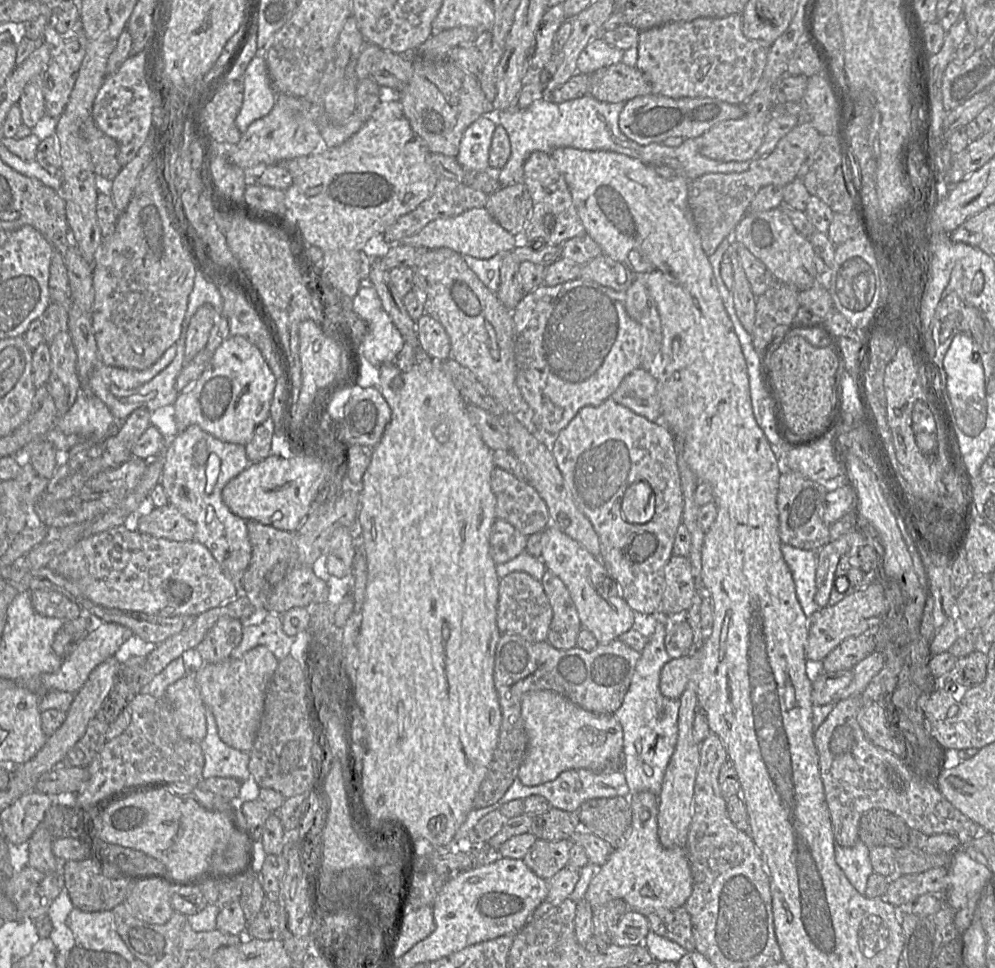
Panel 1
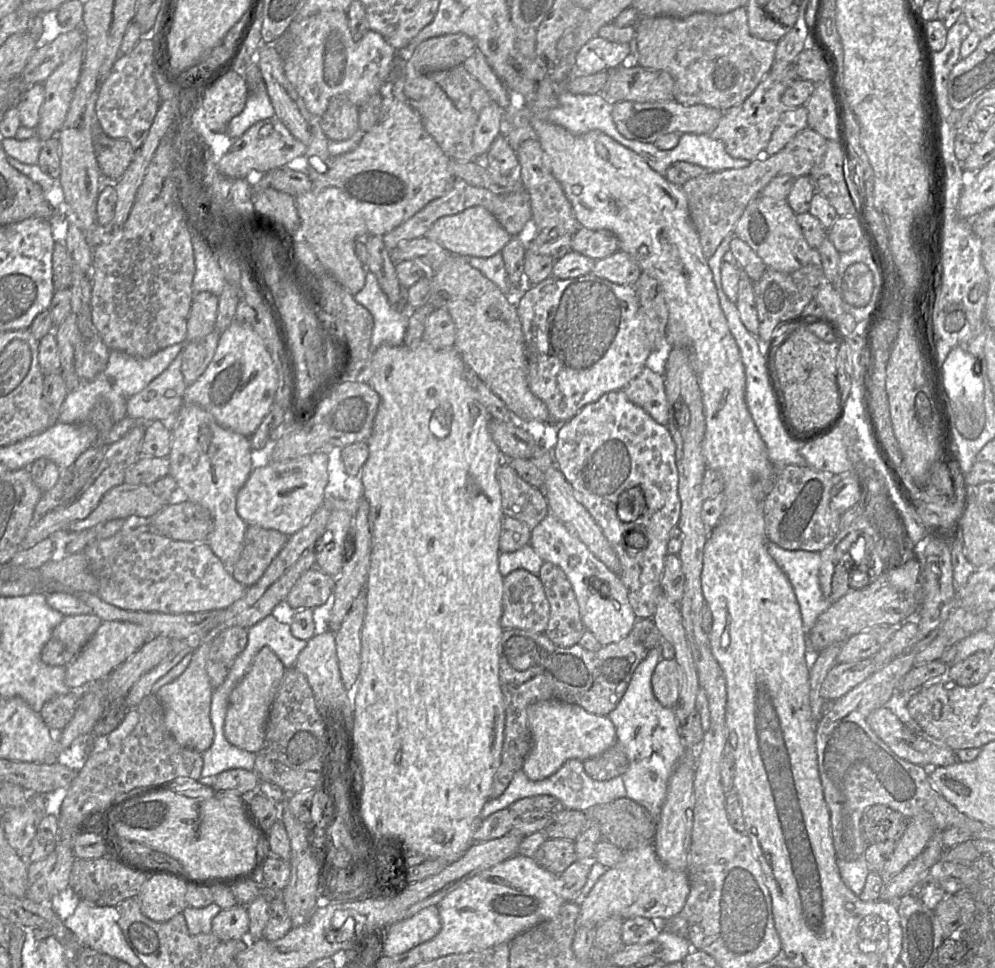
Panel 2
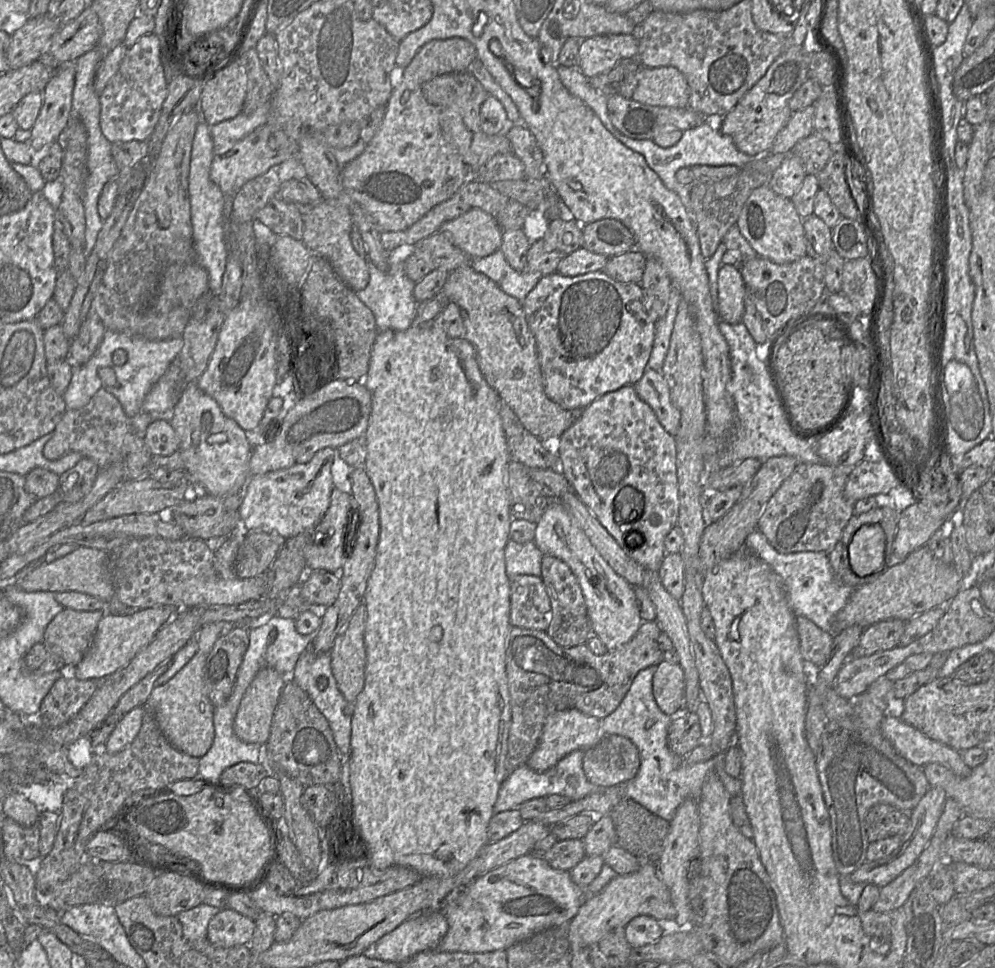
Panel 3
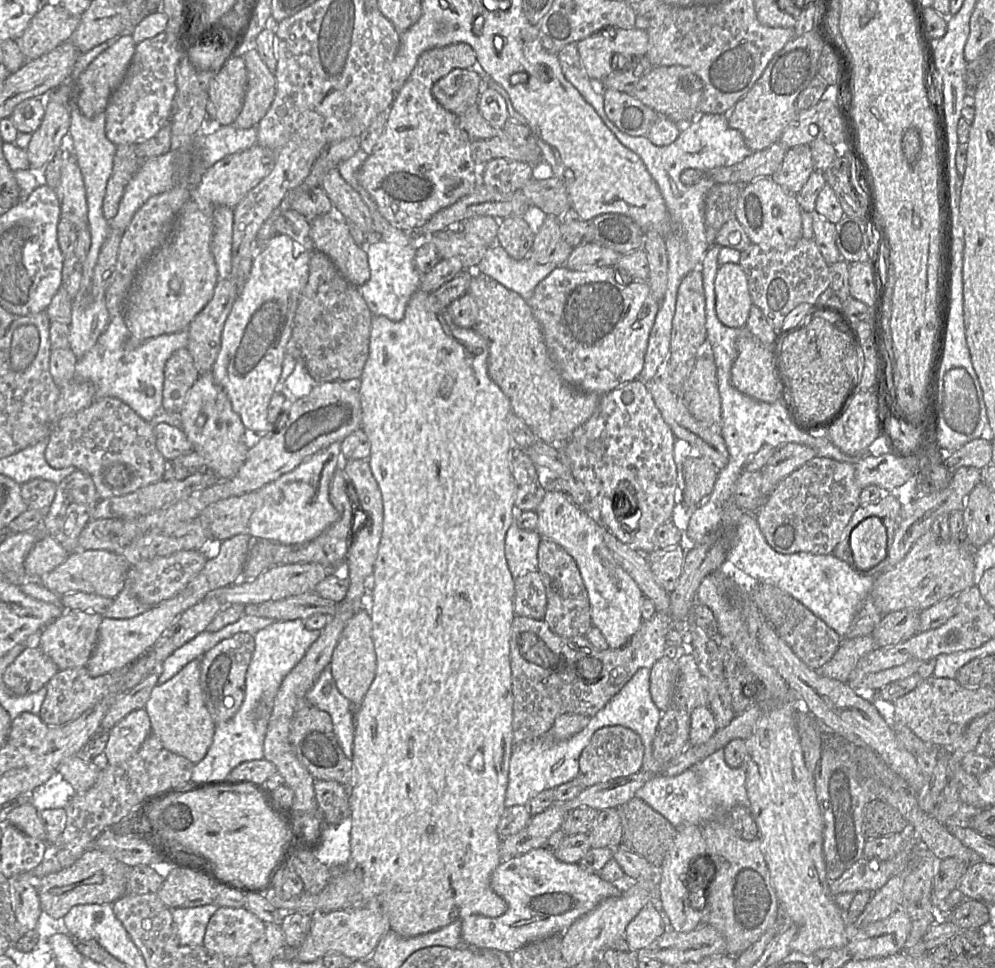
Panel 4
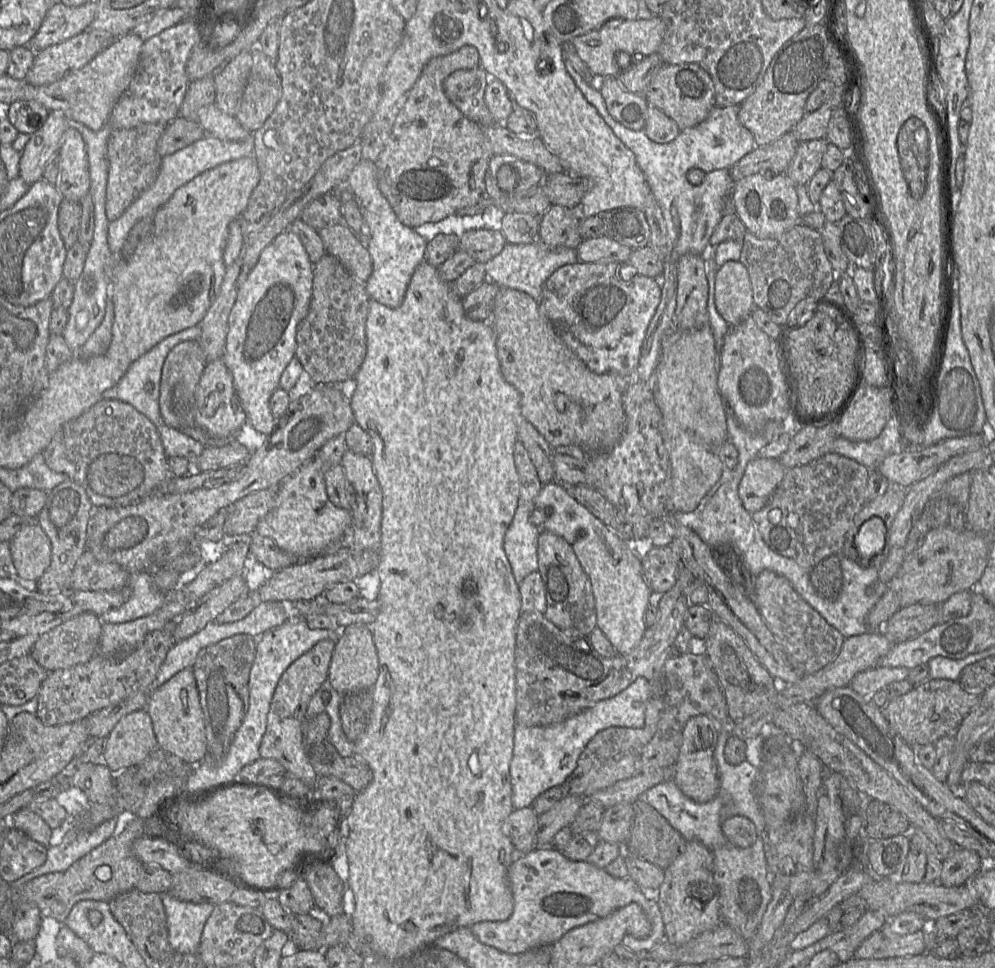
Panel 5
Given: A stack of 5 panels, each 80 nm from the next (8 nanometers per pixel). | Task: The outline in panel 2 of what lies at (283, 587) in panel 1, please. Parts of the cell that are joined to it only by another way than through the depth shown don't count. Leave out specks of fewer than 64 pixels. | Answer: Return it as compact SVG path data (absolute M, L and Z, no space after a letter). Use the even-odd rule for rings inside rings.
M248 525L239 560L231 567L233 577L247 588L263 576L290 536L277 530ZM314 566L301 575L286 597L296 611L314 609L326 603L333 594L336 580Z

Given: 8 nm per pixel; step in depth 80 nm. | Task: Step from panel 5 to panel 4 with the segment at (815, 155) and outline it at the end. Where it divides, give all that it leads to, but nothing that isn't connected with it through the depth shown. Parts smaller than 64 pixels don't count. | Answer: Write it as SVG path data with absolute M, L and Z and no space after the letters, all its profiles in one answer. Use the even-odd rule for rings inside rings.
M810 145L787 149L780 168L771 178L789 193L797 195L815 170Z

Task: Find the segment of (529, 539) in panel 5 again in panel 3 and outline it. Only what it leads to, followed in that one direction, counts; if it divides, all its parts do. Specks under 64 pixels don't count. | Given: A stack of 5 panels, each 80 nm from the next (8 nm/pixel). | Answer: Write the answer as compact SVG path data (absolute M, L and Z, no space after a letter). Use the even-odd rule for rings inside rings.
M511 539L505 547L506 573L509 579L519 575L541 576L543 554L534 541L518 543Z

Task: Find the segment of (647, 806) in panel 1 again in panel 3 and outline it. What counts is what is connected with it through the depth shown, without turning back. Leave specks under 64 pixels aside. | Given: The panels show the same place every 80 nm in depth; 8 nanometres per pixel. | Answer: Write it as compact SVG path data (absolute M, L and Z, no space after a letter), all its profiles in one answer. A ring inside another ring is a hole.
M642 861L638 870L629 874L618 874L600 891L589 896L580 906L577 914L570 920L569 944L571 951L587 946L597 946L597 943L604 935L615 928L624 928L630 920L638 915L649 915L660 920L667 927L667 922L674 919L675 914L676 910L670 892L659 877L656 864L650 861Z

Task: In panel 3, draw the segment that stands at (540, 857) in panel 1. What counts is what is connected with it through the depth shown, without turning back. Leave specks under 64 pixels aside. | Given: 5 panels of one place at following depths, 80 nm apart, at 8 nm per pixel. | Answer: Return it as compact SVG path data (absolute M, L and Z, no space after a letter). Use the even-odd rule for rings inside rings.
M575 838L558 840L540 855L551 867L569 871L584 858L585 854L583 839Z

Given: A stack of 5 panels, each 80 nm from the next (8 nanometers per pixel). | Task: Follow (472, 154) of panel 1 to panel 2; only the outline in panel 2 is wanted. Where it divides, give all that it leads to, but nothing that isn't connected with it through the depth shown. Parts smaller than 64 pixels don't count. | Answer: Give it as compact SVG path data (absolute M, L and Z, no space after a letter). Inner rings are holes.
M494 101L481 110L473 134L473 147L478 159L483 159L490 149L491 144L500 134L504 111Z

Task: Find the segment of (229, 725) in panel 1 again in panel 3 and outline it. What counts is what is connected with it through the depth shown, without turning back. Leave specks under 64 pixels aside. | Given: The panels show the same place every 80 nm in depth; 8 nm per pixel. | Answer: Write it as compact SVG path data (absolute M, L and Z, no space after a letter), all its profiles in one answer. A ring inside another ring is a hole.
M261 669L247 688L238 707L233 730L235 735L245 743L264 745L270 735L273 715L282 689L289 677L283 677L275 669Z

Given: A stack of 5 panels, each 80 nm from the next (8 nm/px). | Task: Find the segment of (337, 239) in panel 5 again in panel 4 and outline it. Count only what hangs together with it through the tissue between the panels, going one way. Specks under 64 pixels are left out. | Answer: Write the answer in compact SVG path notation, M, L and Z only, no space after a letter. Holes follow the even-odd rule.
M336 212L311 219L310 236L315 251L326 254L350 284L360 287L369 280L367 254L354 242L348 223Z

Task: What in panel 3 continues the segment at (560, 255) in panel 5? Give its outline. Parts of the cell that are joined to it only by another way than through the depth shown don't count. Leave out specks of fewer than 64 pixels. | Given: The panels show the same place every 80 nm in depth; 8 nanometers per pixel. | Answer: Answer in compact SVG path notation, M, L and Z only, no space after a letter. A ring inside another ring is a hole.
M500 249L488 256L472 259L470 266L493 280L506 294L521 302L543 277L537 272L513 269Z

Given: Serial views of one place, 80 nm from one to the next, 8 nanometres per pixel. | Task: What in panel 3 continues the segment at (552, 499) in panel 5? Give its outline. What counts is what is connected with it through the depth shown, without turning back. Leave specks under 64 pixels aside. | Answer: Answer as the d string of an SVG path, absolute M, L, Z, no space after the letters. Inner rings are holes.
M550 500L536 524L533 541L543 555L557 557L569 566L584 596L592 633L599 637L607 650L626 644L642 623L635 586L612 569L558 500Z

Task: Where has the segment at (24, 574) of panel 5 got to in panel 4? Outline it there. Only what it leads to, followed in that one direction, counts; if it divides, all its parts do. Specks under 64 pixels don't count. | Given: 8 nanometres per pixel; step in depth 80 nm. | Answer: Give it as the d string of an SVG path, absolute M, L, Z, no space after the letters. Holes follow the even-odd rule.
M45 534L35 543L23 562L27 581L38 583L38 578L63 563L68 555L53 537Z

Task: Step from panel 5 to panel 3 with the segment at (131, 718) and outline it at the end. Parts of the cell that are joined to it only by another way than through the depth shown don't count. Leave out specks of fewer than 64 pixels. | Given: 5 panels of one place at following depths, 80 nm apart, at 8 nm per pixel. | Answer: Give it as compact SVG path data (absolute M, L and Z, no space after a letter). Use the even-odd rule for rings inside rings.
M136 707L122 716L106 744L93 748L93 755L116 754L130 745L142 726L145 707Z

